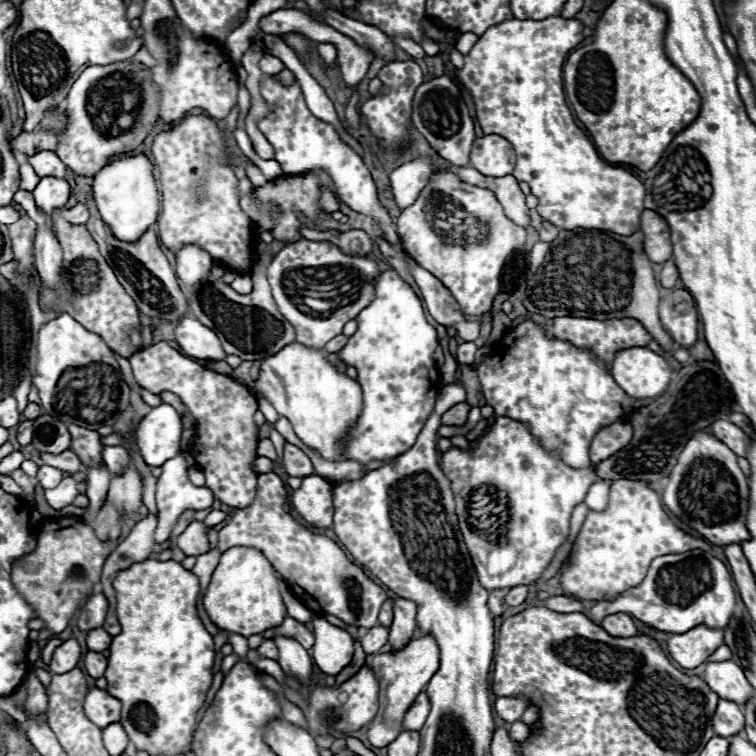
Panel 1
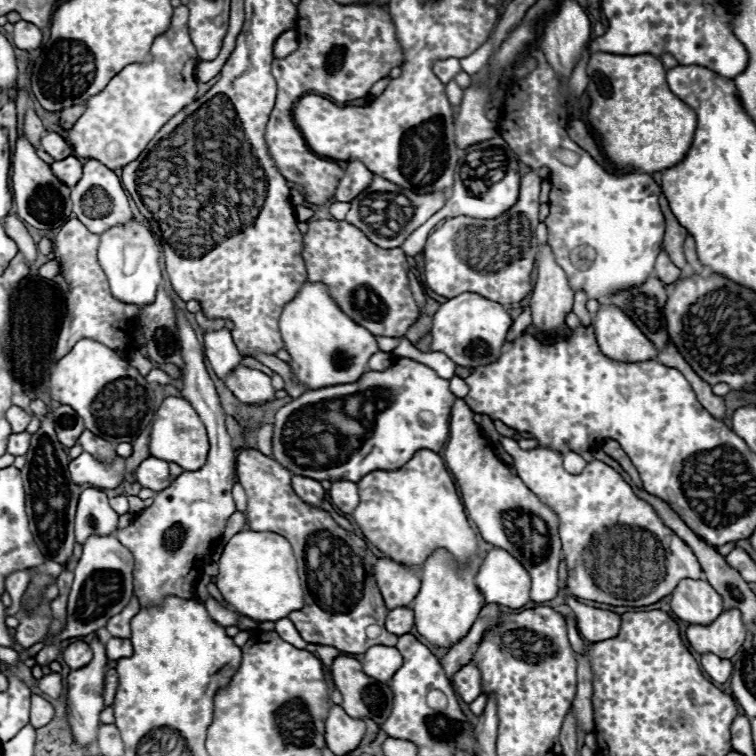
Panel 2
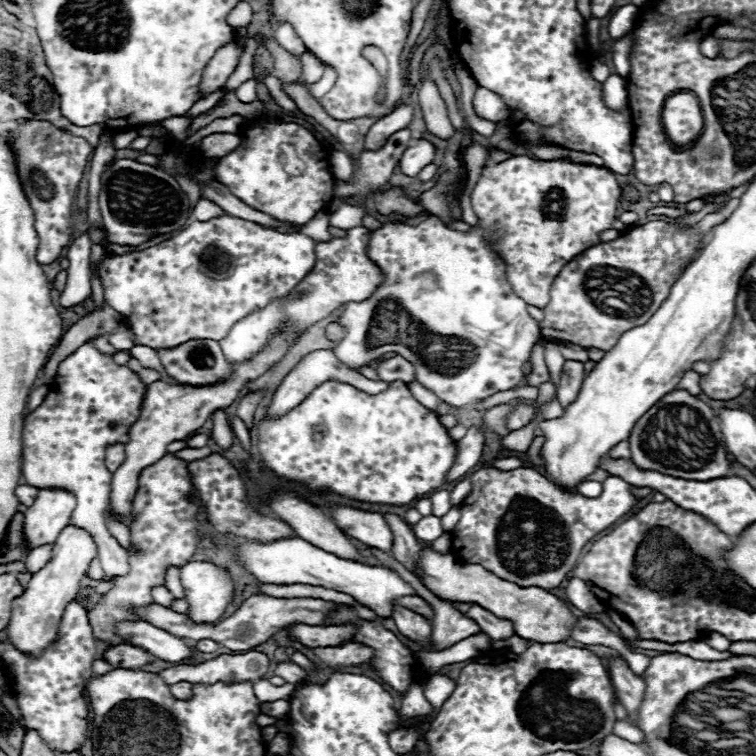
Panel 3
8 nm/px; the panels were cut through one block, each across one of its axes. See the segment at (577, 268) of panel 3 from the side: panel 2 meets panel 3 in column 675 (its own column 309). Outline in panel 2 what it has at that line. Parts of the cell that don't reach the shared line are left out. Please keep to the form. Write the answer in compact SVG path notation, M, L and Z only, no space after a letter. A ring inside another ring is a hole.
M344 220L310 222L302 244L308 282L322 282L338 308L374 336L400 338L418 318L420 308L412 298L408 262L400 248L380 248Z

